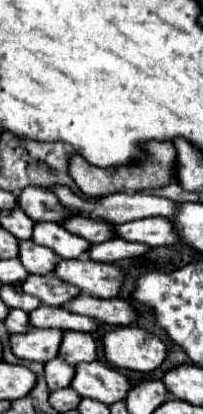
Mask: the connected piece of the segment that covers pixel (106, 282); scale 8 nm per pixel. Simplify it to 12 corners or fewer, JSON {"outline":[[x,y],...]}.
{"outline":[[60,260],[54,274],[96,298],[124,284],[116,264]]}

